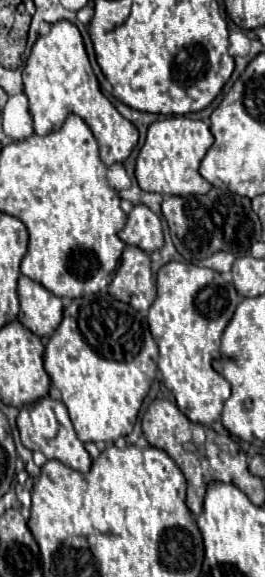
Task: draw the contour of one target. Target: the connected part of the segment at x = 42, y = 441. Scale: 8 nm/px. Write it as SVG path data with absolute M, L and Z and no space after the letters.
M45 396L45 398L33 402L31 406L25 406L21 410L17 426L19 426L21 442L23 442L25 448L39 450L49 460L59 460L59 462L63 462L65 466L69 466L73 470L79 470L79 472L91 470L91 456L85 450L83 442L77 438L77 434L73 430L73 424L69 420L67 408L65 408L63 402L57 402L57 400L49 398L49 396Z

